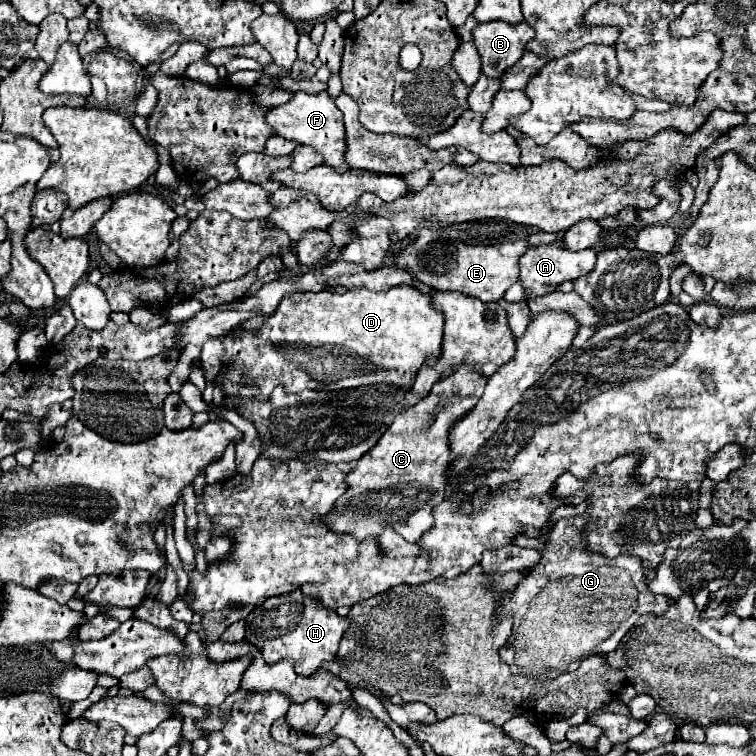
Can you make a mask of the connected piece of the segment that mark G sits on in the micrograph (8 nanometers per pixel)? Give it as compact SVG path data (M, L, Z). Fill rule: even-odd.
M587 514L573 516L573 518L561 518L555 528L551 528L547 542L543 542L543 550L539 552L539 562L525 570L527 576L523 576L517 584L517 588L509 596L503 596L497 608L497 616L507 618L511 616L515 620L515 634L507 640L503 648L499 648L499 656L505 664L511 666L513 674L525 676L525 678L551 678L553 672L565 674L575 672L579 664L594 654L607 654L619 645L621 636L637 622L637 618L645 612L661 614L671 604L669 598L657 596L649 592L645 578L641 576L641 558L637 556L617 556L617 558L605 558L601 554L589 554L585 550L587 540L581 534L583 526L587 522Z

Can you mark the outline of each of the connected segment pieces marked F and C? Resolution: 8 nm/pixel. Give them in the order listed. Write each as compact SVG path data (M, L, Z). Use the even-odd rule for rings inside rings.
M295 92L295 96L277 108L271 108L267 112L267 124L275 130L275 134L295 140L301 146L311 146L321 154L323 164L335 168L335 172L345 172L347 166L343 166L343 152L345 152L345 128L343 128L343 114L335 106L335 102L329 98L327 92L319 94L305 94Z
M459 368L451 376L439 378L417 406L395 418L375 448L359 458L355 470L347 472L347 492L335 502L331 514L323 518L323 524L333 534L351 534L357 540L365 540L377 538L383 528L391 526L407 542L417 542L421 534L433 526L433 508L445 500L443 472L451 462L447 428L455 418L477 404L487 384L487 378L469 370L471 368ZM439 402L443 402L445 408L433 412Z

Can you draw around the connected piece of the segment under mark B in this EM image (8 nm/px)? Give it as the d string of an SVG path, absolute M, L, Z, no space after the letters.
M491 20L477 24L473 44L481 56L481 72L487 78L499 78L503 70L511 68L523 56L523 44L527 44L527 40L531 40L531 26L527 22L509 24Z

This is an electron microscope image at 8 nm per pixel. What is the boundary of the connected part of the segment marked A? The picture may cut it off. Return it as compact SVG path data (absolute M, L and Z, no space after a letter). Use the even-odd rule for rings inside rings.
M563 240L551 242L551 244L539 244L539 246L531 246L519 260L521 266L521 274L519 274L519 282L525 286L527 298L535 298L535 296L543 296L553 292L561 282L565 280L575 280L587 272L591 272L595 268L595 260L597 254L593 248L585 248L585 250L569 250L565 246Z

